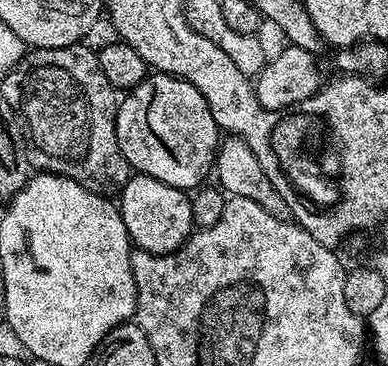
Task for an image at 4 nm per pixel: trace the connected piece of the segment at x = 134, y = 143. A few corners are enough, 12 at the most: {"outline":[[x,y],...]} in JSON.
{"outline":[[150,74],[121,97],[135,173],[194,190],[220,129],[196,86]]}

